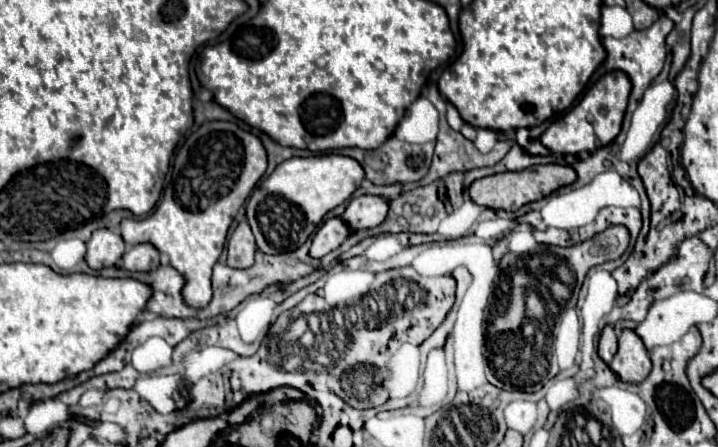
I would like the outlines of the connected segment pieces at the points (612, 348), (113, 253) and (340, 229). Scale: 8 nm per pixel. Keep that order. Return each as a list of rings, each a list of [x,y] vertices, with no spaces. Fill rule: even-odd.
[[[605,326],[599,338],[599,356],[603,362],[611,362],[617,352],[617,332],[613,326]]]
[[[99,228],[93,232],[91,240],[87,242],[87,264],[93,270],[101,270],[105,266],[115,266],[121,262],[125,250],[125,242],[121,234],[109,230],[109,228]]]
[[[329,218],[327,222],[323,222],[323,226],[317,230],[317,234],[313,236],[313,244],[311,244],[311,256],[313,258],[321,258],[325,254],[329,254],[331,250],[339,248],[341,242],[351,234],[351,228],[347,226],[347,222],[343,218]]]

